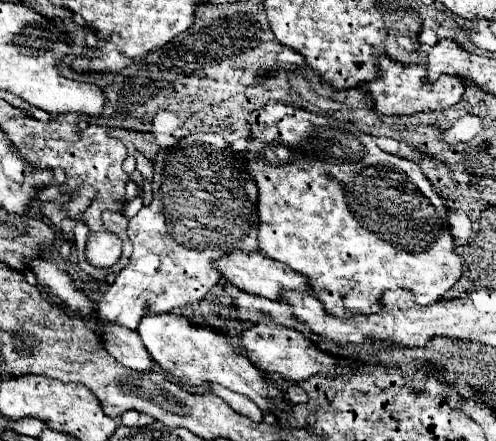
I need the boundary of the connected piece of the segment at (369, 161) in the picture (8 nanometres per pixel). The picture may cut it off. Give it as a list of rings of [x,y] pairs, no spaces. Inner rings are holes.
[[[357,130],[357,132],[351,132],[351,136],[355,136],[355,140],[363,144],[363,152],[359,152],[359,156],[351,160],[351,164],[347,164],[347,160],[335,160],[335,156],[323,156],[323,160],[319,160],[319,156],[295,156],[295,160],[291,160],[291,148],[283,148],[283,146],[281,146],[281,158],[271,158],[271,164],[263,164],[263,160],[247,160],[245,156],[245,162],[247,162],[245,170],[257,184],[257,192],[259,192],[259,200],[257,200],[259,252],[271,260],[287,264],[289,268],[305,276],[309,282],[311,294],[323,304],[327,314],[337,316],[337,318],[341,318],[345,310],[353,314],[371,314],[377,308],[375,300],[379,300],[379,296],[385,290],[397,290],[397,288],[411,290],[415,294],[415,304],[427,306],[427,304],[437,302],[441,294],[445,294],[461,278],[461,272],[463,272],[461,260],[453,252],[453,236],[447,232],[449,222],[447,222],[447,208],[443,204],[443,198],[431,188],[431,182],[427,178],[425,178],[425,184],[419,184],[419,178],[423,176],[423,172],[415,162],[407,162],[399,156],[383,152],[369,134],[363,134]]]

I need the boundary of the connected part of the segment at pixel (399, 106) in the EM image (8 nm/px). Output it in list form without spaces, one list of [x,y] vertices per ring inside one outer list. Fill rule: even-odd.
[[[381,56],[379,60],[379,76],[377,80],[363,86],[363,90],[371,96],[375,110],[387,116],[411,116],[415,112],[427,112],[427,110],[445,110],[449,106],[455,106],[463,96],[463,82],[455,80],[455,76],[441,76],[435,84],[427,84],[423,80],[425,68],[417,64],[403,66],[399,62],[389,60],[387,56]]]

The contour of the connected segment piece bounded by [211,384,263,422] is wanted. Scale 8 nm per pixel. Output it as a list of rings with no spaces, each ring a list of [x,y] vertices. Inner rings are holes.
[[[211,384],[211,390],[213,390],[215,396],[219,396],[221,400],[225,400],[237,414],[247,416],[247,418],[253,420],[253,422],[261,422],[261,420],[263,420],[263,412],[257,408],[255,402],[247,400],[245,396],[239,396],[239,394],[235,394],[235,392],[219,386],[219,384]]]

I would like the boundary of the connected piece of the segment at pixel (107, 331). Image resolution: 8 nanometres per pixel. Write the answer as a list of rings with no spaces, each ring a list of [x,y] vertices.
[[[103,322],[99,336],[103,340],[105,350],[127,368],[139,370],[139,372],[151,370],[151,356],[143,348],[143,342],[137,332],[123,328],[121,324],[115,324],[115,322],[109,322],[109,324]]]

